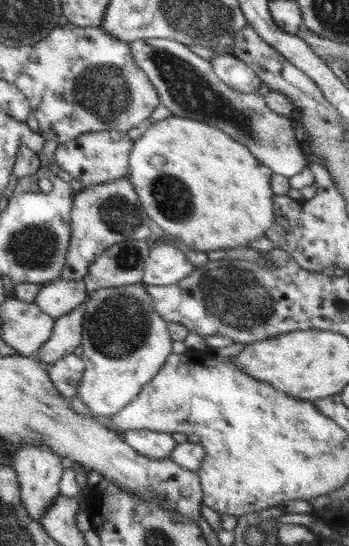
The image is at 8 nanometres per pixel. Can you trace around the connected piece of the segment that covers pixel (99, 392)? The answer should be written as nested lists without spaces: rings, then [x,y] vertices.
[[[141,285],[107,287],[90,294],[86,303],[86,316],[83,322],[83,361],[86,370],[78,391],[78,397],[88,406],[91,415],[102,420],[116,416],[125,406],[142,393],[143,388],[166,365],[173,354],[173,338],[169,323],[159,315],[154,297]]]

